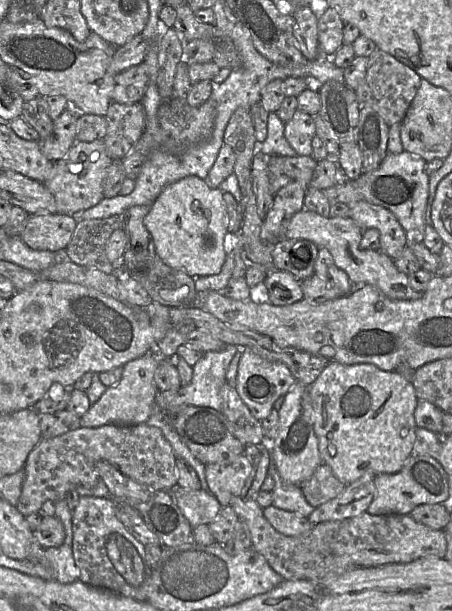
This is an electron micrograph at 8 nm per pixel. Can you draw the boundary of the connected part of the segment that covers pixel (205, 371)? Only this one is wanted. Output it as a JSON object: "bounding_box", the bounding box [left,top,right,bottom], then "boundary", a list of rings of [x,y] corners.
{"bounding_box":[146,344,242,493],"boundary":[[[227,344],[220,351],[207,351],[204,352],[203,357],[193,366],[193,377],[191,382],[186,386],[181,386],[176,391],[159,391],[155,398],[155,404],[151,415],[149,416],[146,423],[150,426],[159,428],[164,437],[169,441],[172,446],[173,452],[176,458],[180,458],[188,462],[192,468],[195,470],[201,488],[208,493],[211,493],[205,477],[205,465],[200,462],[193,454],[190,452],[189,448],[184,444],[184,442],[179,437],[178,433],[173,429],[173,427],[167,421],[167,410],[173,410],[178,406],[202,406],[210,407],[217,411],[222,412],[223,400],[221,396],[221,389],[225,383],[236,387],[236,377],[238,371],[238,365],[242,356],[242,348],[237,345]]]}

